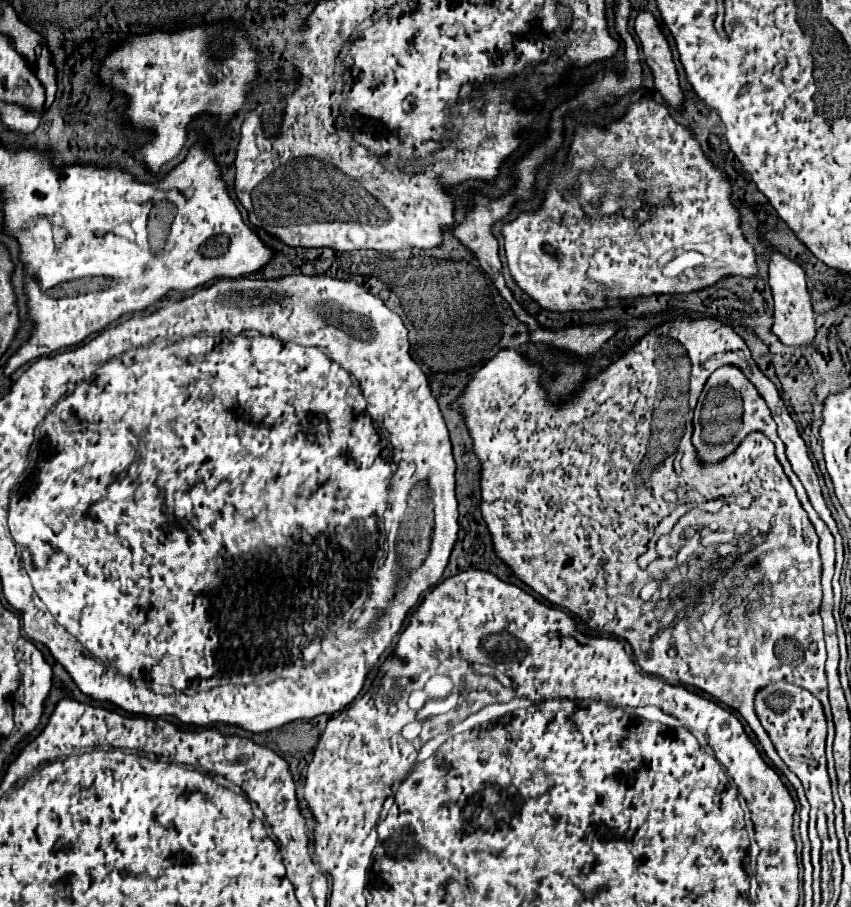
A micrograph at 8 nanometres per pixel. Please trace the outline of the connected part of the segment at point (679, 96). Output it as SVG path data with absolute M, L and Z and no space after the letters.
M651 12L637 14L635 34L643 48L645 62L653 72L653 82L655 82L657 92L661 92L661 96L665 98L665 102L671 108L679 108L683 104L683 92L679 88L677 68L673 64L667 38L663 36L663 32Z

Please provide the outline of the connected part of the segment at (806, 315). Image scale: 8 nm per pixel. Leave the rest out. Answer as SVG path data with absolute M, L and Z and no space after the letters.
M775 252L771 254L769 262L769 286L773 292L775 302L775 324L773 334L785 344L785 346L809 346L815 340L815 312L811 306L811 296L805 284L805 272L799 264L785 258L783 254Z

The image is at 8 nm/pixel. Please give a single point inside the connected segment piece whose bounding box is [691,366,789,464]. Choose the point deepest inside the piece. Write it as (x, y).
(730, 408)

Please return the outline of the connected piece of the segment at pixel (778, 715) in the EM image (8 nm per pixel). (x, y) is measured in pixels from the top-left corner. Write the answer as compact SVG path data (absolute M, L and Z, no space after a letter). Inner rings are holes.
M779 680L779 682L767 684L765 688L759 688L759 692L755 694L755 714L759 716L759 722L763 724L765 732L771 736L783 762L801 780L807 800L809 800L809 804L813 804L811 816L815 816L817 828L835 828L835 826L831 826L833 798L831 798L831 784L829 784L827 762L825 762L827 724L825 724L825 714L823 714L821 702L809 690L805 690L797 684ZM773 700L791 700L791 704L785 704L787 708L783 706L783 710L773 710L773 708L769 708L769 704L773 704Z

